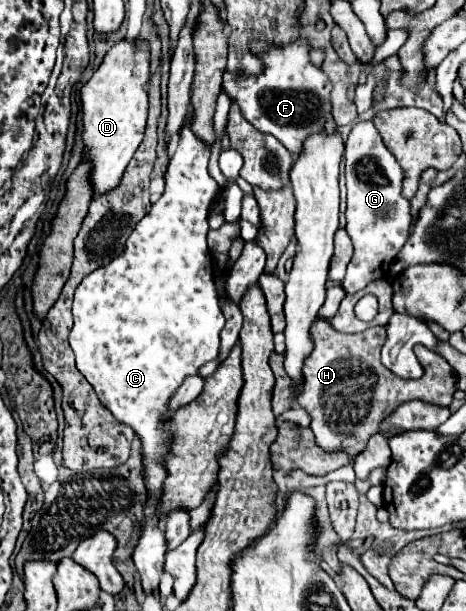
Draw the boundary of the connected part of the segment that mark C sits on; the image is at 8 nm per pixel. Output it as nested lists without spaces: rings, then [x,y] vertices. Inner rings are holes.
[[[185,124],[179,136],[179,146],[165,172],[167,186],[163,196],[135,226],[131,238],[127,240],[125,252],[101,270],[91,272],[75,290],[73,300],[75,324],[69,334],[69,344],[77,360],[77,370],[91,382],[101,404],[109,408],[119,422],[125,422],[135,430],[135,434],[141,438],[143,454],[147,456],[145,484],[149,490],[151,506],[147,508],[143,536],[133,552],[133,562],[137,566],[145,594],[153,594],[159,588],[165,562],[165,518],[159,516],[157,508],[165,480],[165,466],[161,464],[161,460],[171,448],[171,432],[169,422],[161,422],[161,416],[167,412],[167,402],[171,394],[183,384],[183,380],[189,374],[197,374],[199,366],[203,366],[205,362],[217,358],[219,334],[225,326],[225,318],[221,314],[215,292],[213,258],[207,248],[207,218],[211,204],[219,194],[217,182],[207,172],[209,156],[209,146],[191,132],[189,124]]]

